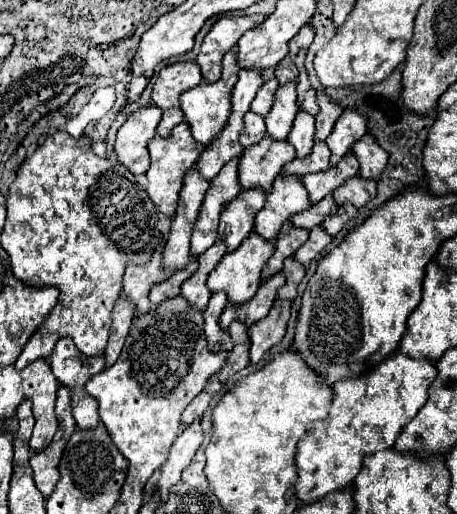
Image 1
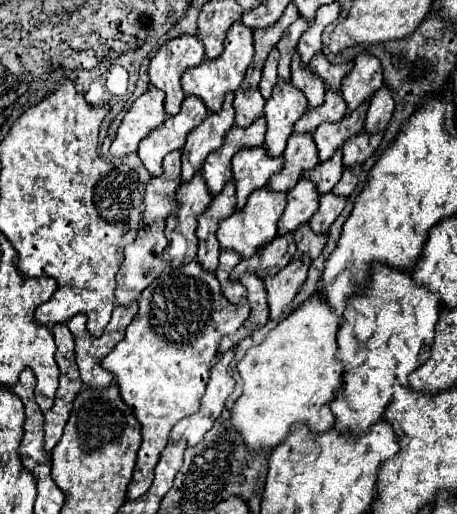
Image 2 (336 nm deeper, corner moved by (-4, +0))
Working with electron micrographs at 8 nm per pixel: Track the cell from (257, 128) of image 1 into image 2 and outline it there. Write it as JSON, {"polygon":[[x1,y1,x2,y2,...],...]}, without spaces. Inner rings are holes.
{"polygon":[[241,90,235,92,235,124,249,126,259,114,263,114,263,96,259,90]]}

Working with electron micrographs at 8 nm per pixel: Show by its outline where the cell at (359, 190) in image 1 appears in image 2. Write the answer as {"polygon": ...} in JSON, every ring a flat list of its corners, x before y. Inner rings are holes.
{"polygon":[[359,132,357,136,351,136,343,144,343,164,345,166,355,166,363,164,379,146,381,134,369,134,369,132]]}

